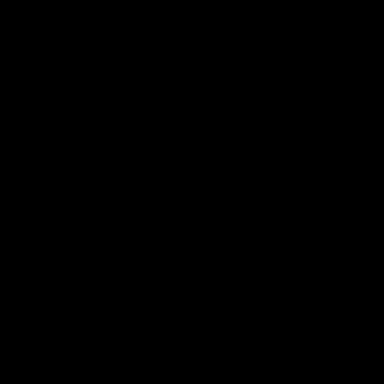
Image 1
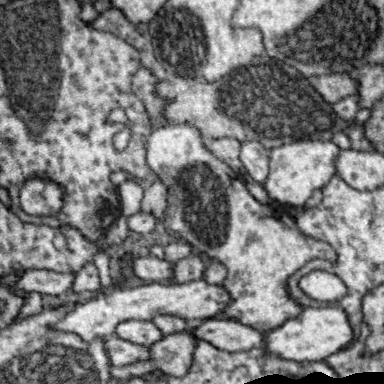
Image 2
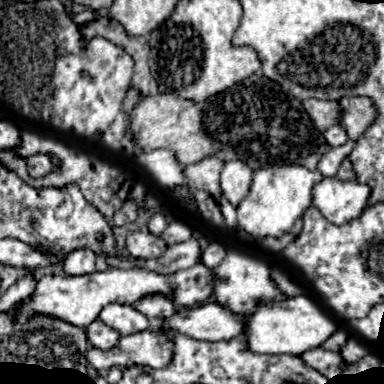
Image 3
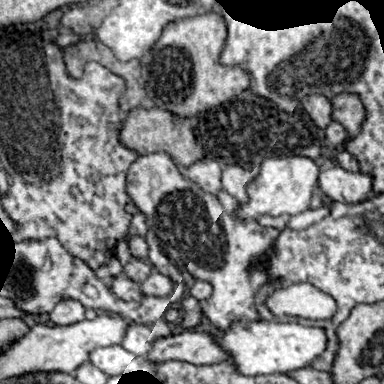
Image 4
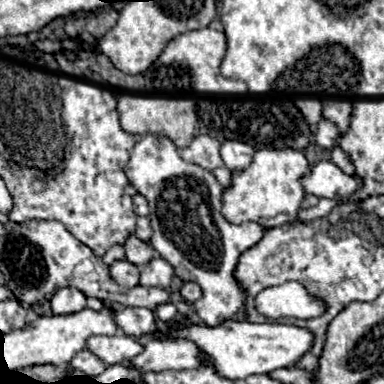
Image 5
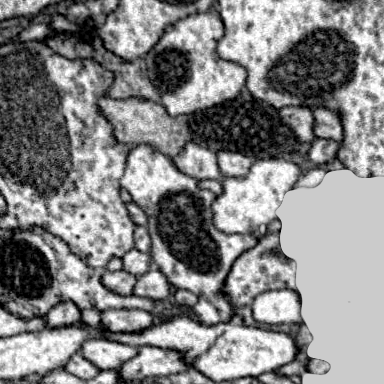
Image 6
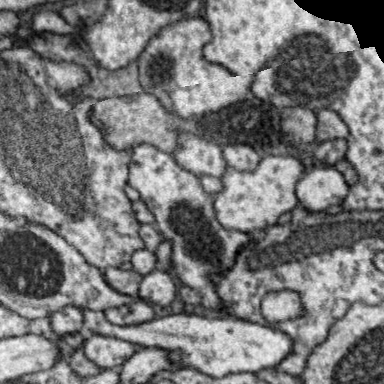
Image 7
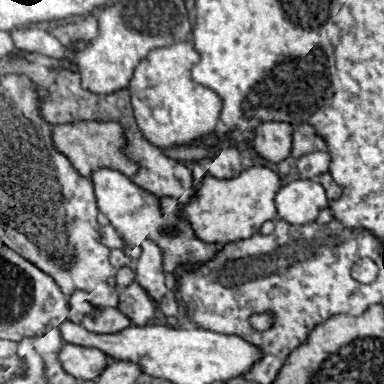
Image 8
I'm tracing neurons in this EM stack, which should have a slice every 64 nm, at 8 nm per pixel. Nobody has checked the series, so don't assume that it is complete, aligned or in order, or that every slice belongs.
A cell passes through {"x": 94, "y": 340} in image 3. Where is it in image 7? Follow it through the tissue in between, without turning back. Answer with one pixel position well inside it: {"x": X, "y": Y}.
{"x": 80, "y": 363}

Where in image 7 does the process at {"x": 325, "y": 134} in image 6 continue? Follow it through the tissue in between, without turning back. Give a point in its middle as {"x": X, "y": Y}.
{"x": 330, "y": 126}

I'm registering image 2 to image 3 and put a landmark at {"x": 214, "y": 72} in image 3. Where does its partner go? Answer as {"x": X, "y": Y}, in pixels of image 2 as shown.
{"x": 215, "y": 57}

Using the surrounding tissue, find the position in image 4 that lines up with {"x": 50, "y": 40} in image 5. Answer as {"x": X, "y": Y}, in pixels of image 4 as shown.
{"x": 47, "y": 33}

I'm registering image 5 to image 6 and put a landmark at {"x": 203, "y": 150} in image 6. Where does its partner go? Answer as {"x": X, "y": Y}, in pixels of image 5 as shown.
{"x": 204, "y": 136}

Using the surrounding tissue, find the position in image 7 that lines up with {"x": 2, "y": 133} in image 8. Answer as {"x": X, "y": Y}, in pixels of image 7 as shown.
{"x": 11, "y": 112}

